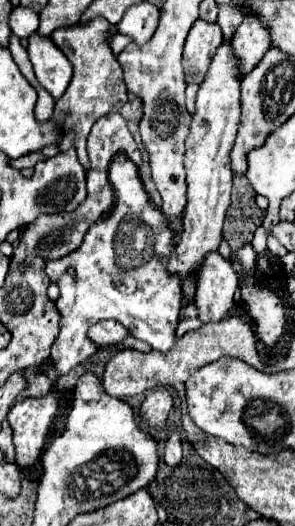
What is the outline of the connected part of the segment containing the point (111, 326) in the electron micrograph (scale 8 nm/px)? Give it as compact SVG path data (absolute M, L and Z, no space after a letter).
M104 320L104 322L94 324L94 326L90 328L88 336L90 336L92 342L96 342L98 346L106 346L106 344L122 342L122 340L128 336L128 330L126 330L120 322Z

